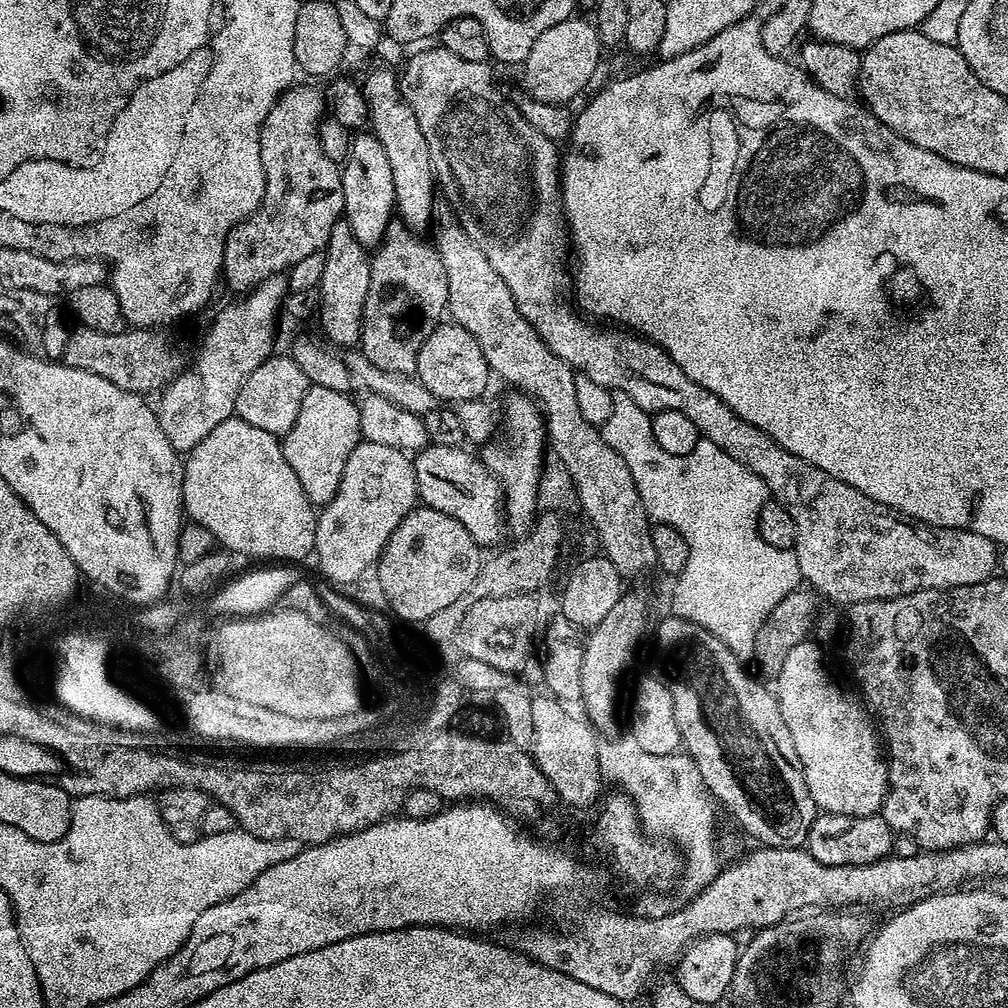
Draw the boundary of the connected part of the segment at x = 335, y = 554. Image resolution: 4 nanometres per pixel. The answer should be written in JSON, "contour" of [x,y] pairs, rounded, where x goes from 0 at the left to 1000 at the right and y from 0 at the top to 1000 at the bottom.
{"contour":[[[360,436],[343,456],[334,490],[316,507],[311,551],[326,578],[349,579],[376,557],[378,546],[399,514],[415,498],[410,455],[389,442]]]}

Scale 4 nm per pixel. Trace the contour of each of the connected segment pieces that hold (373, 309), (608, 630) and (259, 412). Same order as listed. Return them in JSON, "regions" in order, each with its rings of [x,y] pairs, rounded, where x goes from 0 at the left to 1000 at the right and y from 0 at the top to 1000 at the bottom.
{"regions":[[[[390,217],[387,226],[376,246],[367,254],[367,288],[361,301],[361,318],[355,345],[364,357],[375,363],[375,367],[387,367],[387,371],[407,373],[412,370],[416,347],[428,329],[441,316],[444,304],[442,267],[438,264],[438,256],[432,241],[424,237],[416,238],[412,229],[402,228],[400,217]]],[[[620,586],[609,597],[601,613],[593,617],[581,631],[577,649],[577,703],[588,719],[603,718],[611,710],[611,686],[615,683],[615,670],[627,659],[627,650],[643,623],[643,591],[639,587]]],[[[271,351],[256,363],[256,367],[252,367],[252,371],[248,371],[248,375],[244,375],[244,379],[240,379],[233,412],[248,419],[248,423],[256,423],[256,427],[264,427],[264,431],[281,435],[288,423],[292,423],[292,415],[296,415],[296,406],[300,404],[300,395],[304,395],[307,383],[304,371],[300,371],[289,352]]]]}

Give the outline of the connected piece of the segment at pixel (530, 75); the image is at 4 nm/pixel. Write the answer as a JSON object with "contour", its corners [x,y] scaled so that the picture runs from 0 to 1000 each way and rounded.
{"contour":[[[574,18],[559,20],[546,30],[542,30],[530,42],[526,54],[518,64],[520,70],[520,88],[523,94],[529,95],[543,103],[563,104],[580,86],[587,82],[587,74],[597,59],[597,45],[591,33],[590,23]]]}

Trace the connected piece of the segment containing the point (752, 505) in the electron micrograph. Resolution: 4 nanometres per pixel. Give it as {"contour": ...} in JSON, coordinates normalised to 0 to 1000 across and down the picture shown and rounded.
{"contour":[[[615,391],[610,396],[607,410],[597,420],[599,438],[614,450],[621,462],[625,462],[629,482],[633,482],[633,490],[644,513],[650,519],[669,522],[669,526],[681,534],[681,542],[685,542],[685,554],[681,554],[681,562],[677,562],[669,575],[671,584],[667,587],[666,606],[704,625],[704,629],[711,631],[734,656],[745,656],[750,649],[750,634],[756,617],[760,617],[764,605],[768,605],[768,601],[772,601],[780,589],[789,587],[796,579],[789,547],[760,542],[750,525],[752,510],[764,495],[760,478],[756,478],[748,466],[724,454],[718,445],[708,442],[708,438],[697,435],[691,438],[688,446],[685,446],[685,450],[661,450],[661,446],[649,438],[647,413],[623,393]]]}

